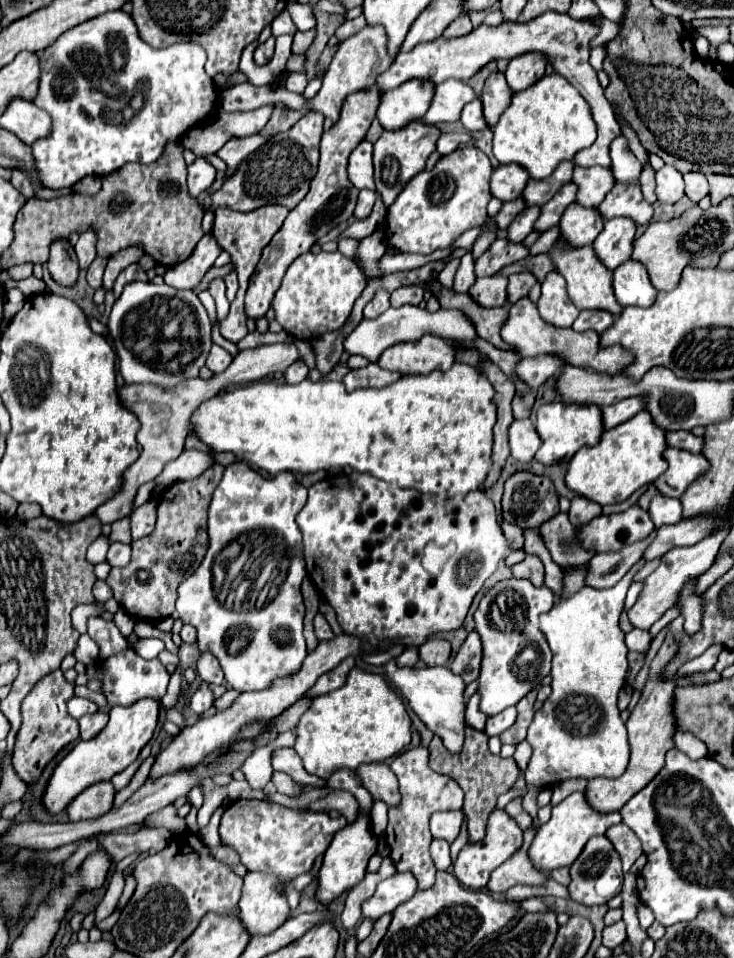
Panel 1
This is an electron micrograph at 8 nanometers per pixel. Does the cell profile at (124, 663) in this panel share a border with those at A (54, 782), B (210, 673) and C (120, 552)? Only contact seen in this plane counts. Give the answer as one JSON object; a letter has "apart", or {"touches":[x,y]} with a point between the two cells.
{"A":{"touches":[135,702]},"B":"apart","C":"apart"}

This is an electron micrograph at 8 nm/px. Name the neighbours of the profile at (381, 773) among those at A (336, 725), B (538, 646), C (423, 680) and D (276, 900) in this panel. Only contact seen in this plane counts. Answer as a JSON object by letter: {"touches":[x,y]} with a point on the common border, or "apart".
{"A":{"touches":[371,762]},"B":"apart","C":"apart","D":"apart"}

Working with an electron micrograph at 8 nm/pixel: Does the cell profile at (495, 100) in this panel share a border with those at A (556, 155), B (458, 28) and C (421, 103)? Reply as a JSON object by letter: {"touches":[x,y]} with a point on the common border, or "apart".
{"A":{"touches":[504,110]},"B":"apart","C":"apart"}

